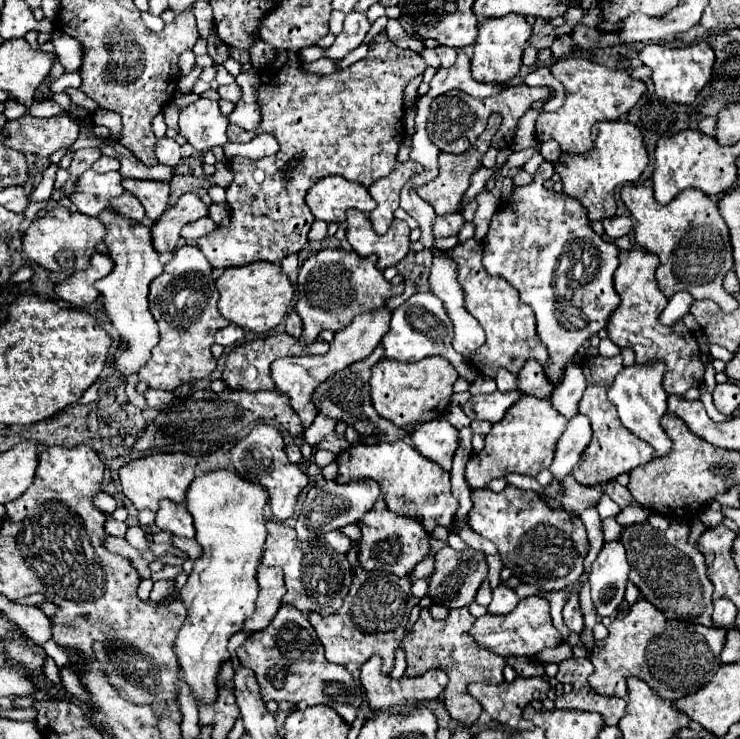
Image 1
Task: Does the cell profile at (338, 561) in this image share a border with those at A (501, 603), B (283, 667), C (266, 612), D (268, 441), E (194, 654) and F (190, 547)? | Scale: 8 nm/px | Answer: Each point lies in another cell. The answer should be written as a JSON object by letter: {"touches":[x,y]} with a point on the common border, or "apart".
{"A":"apart","B":{"touches":[295,607]},"C":{"touches":[283,578]},"D":{"touches":[277,520]},"E":{"touches":[265,540]},"F":"apart"}

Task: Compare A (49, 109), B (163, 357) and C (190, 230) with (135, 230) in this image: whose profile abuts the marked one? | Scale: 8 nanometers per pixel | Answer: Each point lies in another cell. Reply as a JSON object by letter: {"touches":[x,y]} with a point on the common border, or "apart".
{"A":"apart","B":{"touches":[153,318]},"C":"apart"}

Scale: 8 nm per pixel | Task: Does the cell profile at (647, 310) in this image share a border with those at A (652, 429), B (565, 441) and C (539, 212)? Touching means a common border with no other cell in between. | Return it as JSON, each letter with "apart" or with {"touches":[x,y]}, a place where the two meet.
{"A":{"touches":[662,377]},"B":"apart","C":{"touches":[614,289]}}

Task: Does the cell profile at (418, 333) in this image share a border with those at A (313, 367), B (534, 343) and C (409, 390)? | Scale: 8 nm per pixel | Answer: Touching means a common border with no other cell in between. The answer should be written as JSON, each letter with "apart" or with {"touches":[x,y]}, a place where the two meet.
{"A":{"touches":[388,328]},"B":{"touches":[474,367]},"C":{"touches":[424,358]}}

